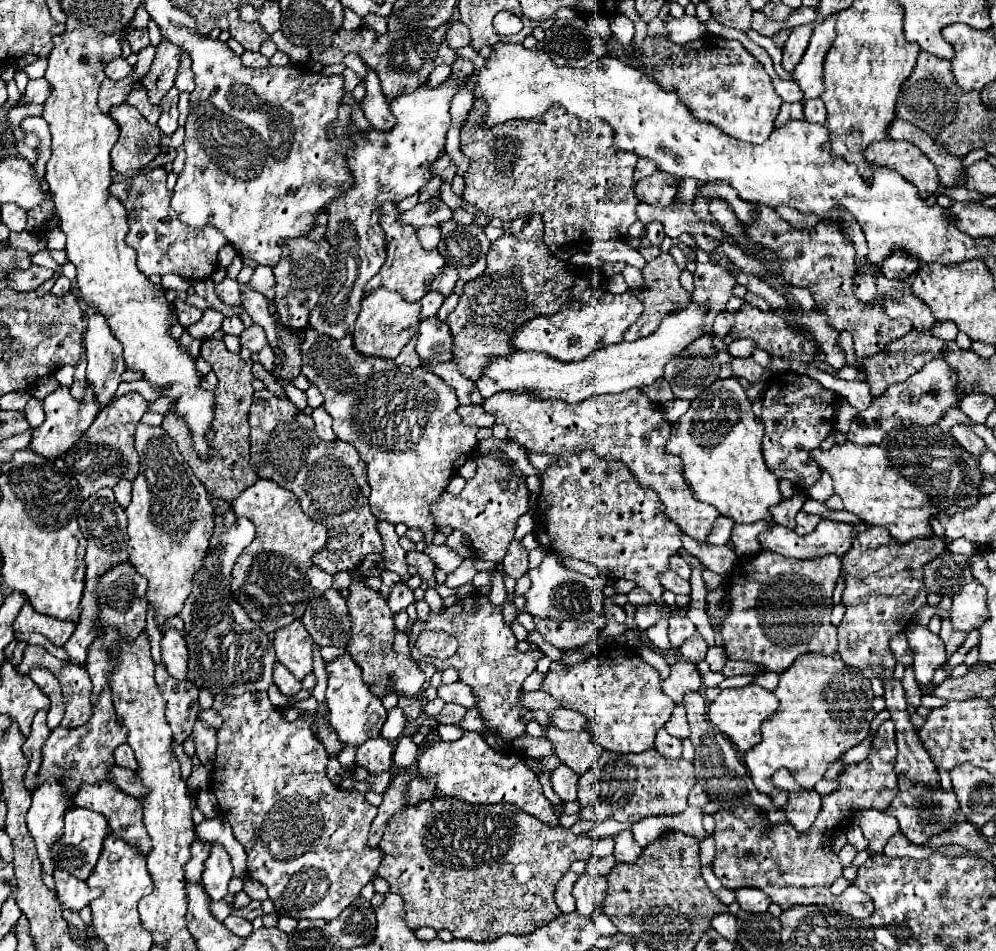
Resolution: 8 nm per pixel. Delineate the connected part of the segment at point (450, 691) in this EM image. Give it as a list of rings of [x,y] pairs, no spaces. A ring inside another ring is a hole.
[[[455,681],[451,685],[441,685],[437,689],[437,695],[445,703],[459,703],[459,705],[463,705],[467,709],[477,709],[477,699],[469,691],[469,687],[465,687],[465,683],[461,683],[461,681]]]

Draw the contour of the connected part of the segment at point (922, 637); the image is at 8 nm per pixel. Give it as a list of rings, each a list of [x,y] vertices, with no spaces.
[[[909,625],[905,629],[909,649],[913,653],[913,671],[917,683],[929,683],[933,671],[947,661],[945,647],[941,647],[939,635],[931,633],[927,627]]]

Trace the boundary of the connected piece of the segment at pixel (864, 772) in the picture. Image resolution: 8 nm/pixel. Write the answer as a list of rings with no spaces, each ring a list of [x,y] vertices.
[[[889,719],[880,726],[875,735],[867,759],[844,770],[839,776],[841,787],[822,797],[822,809],[807,833],[797,833],[789,823],[767,825],[765,813],[757,807],[735,807],[731,811],[713,813],[713,819],[717,823],[713,831],[717,847],[713,873],[727,889],[735,891],[739,887],[757,887],[783,909],[791,909],[793,905],[815,903],[839,909],[857,919],[869,917],[873,913],[873,901],[869,897],[867,907],[835,907],[835,901],[839,905],[839,899],[821,897],[817,895],[819,893],[817,889],[829,887],[837,877],[841,877],[843,871],[839,859],[835,859],[835,853],[831,849],[831,837],[838,824],[850,819],[853,813],[859,810],[885,811],[893,801],[893,797],[897,795],[897,775],[893,771],[895,757],[897,757],[895,725]]]

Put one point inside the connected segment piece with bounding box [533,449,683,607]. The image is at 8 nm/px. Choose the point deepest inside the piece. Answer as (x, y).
(590, 508)

